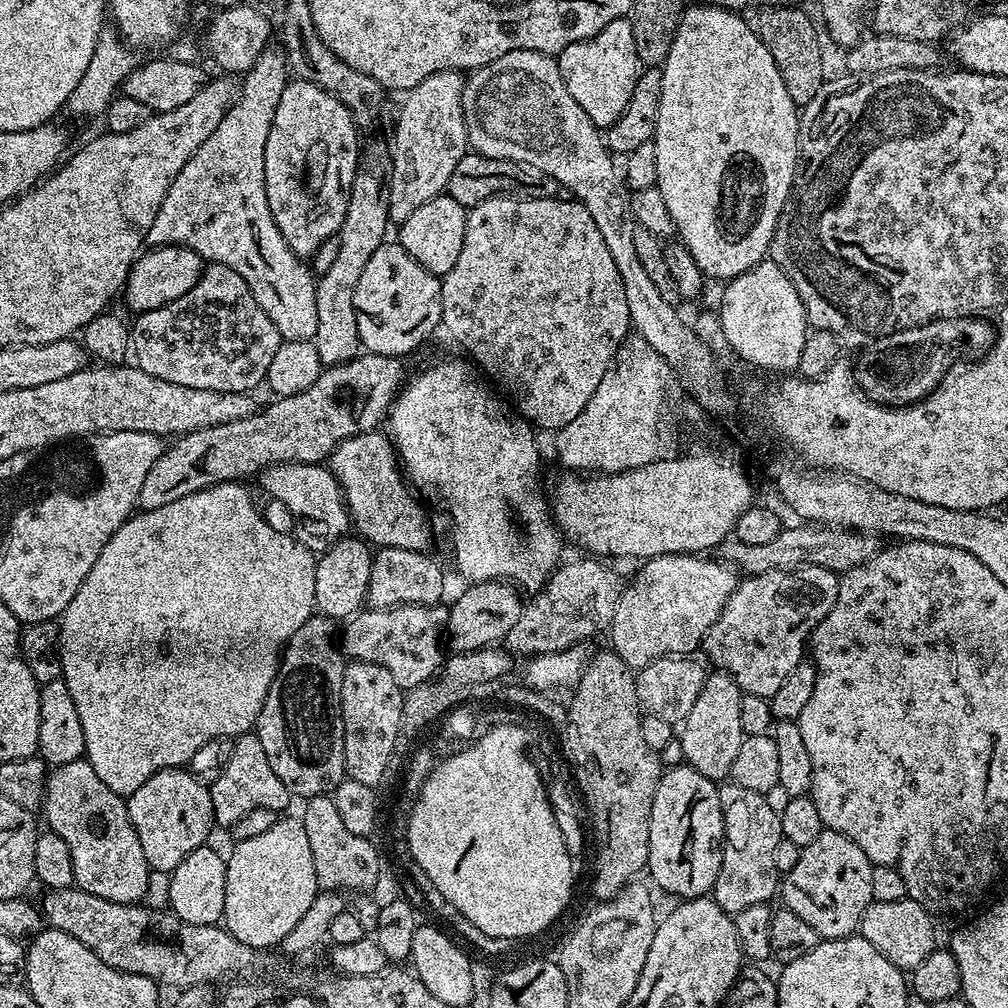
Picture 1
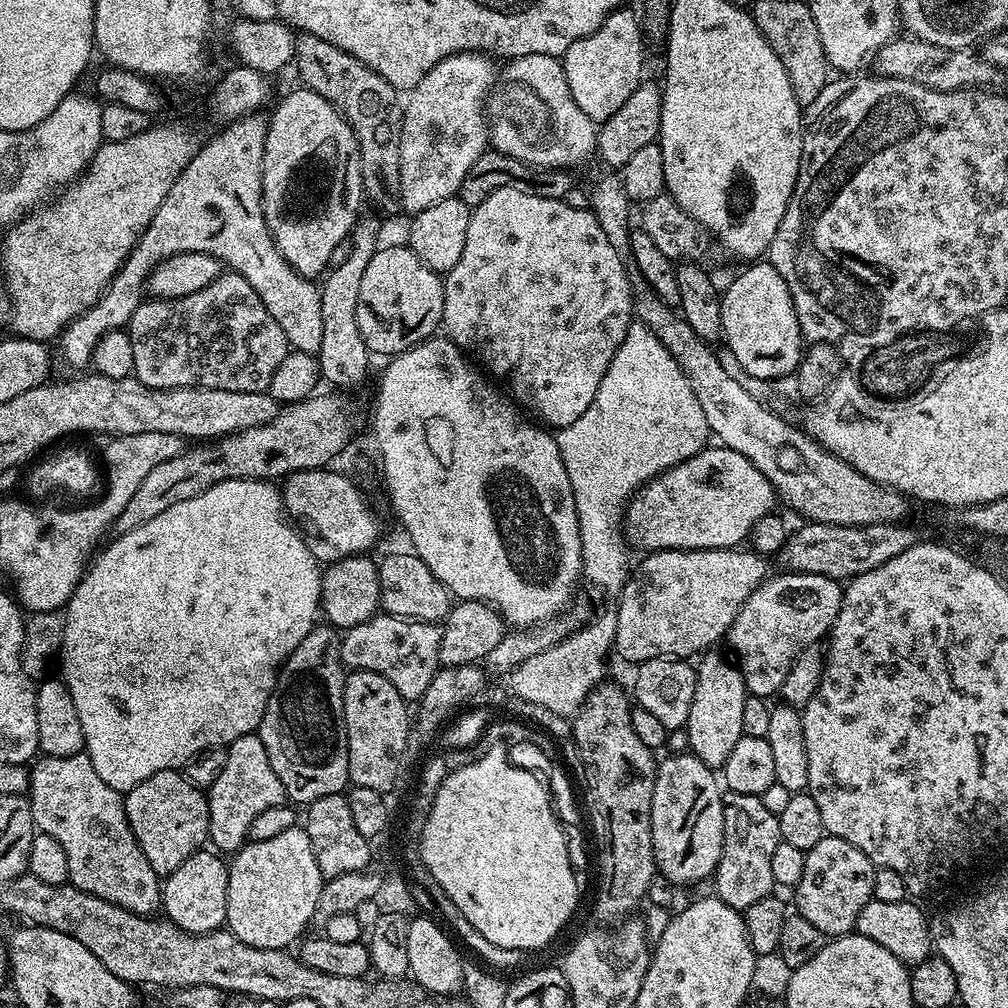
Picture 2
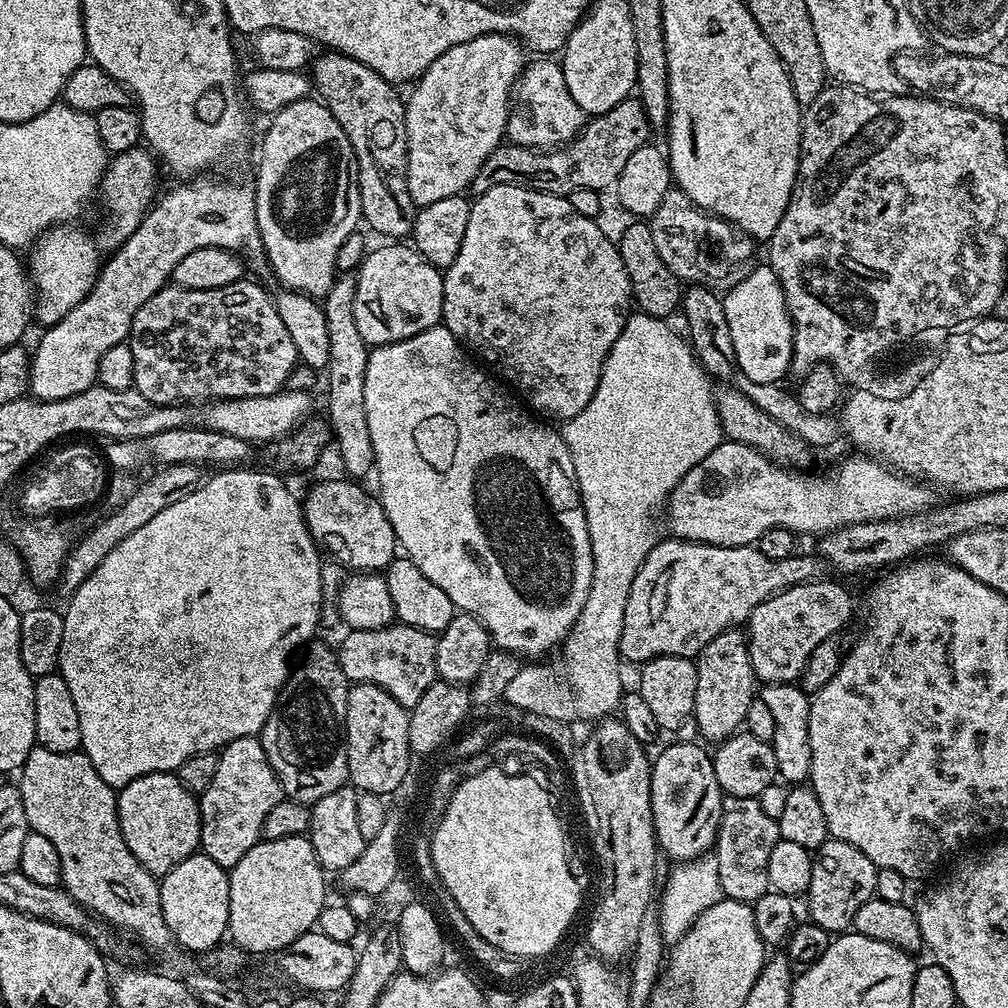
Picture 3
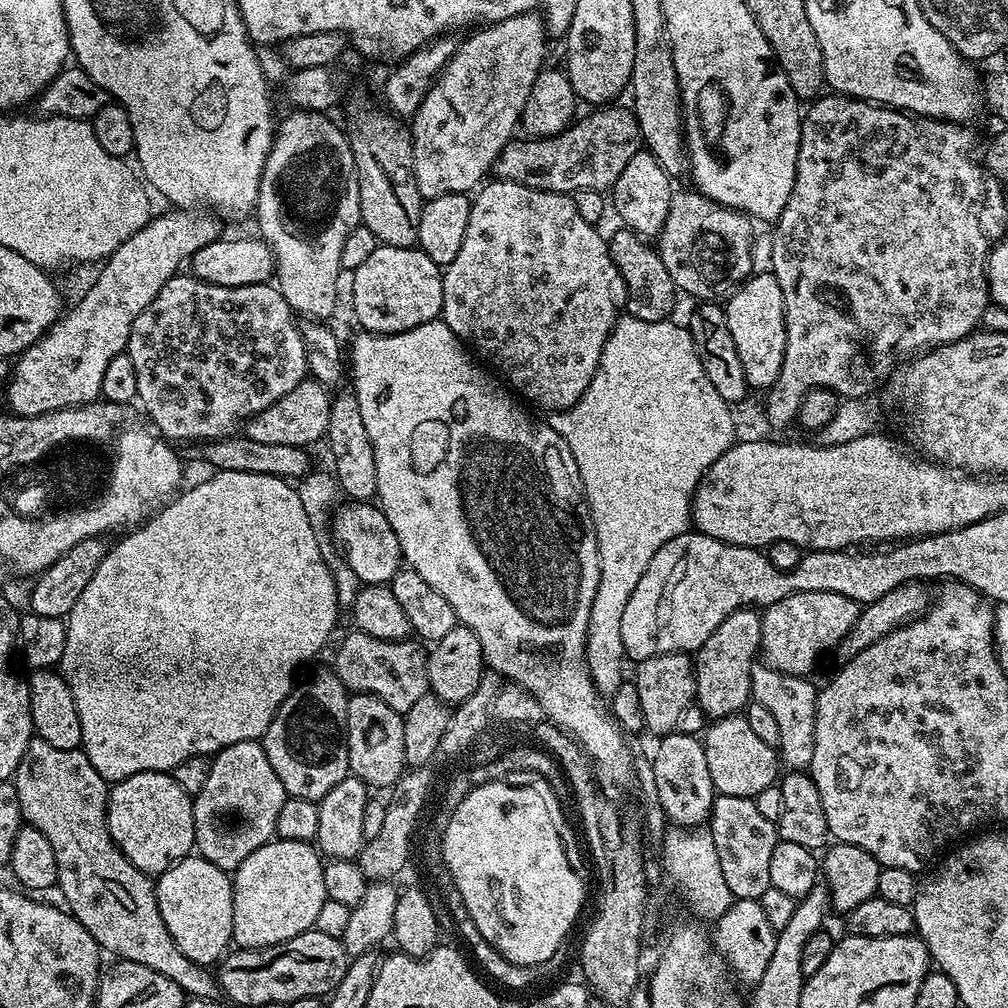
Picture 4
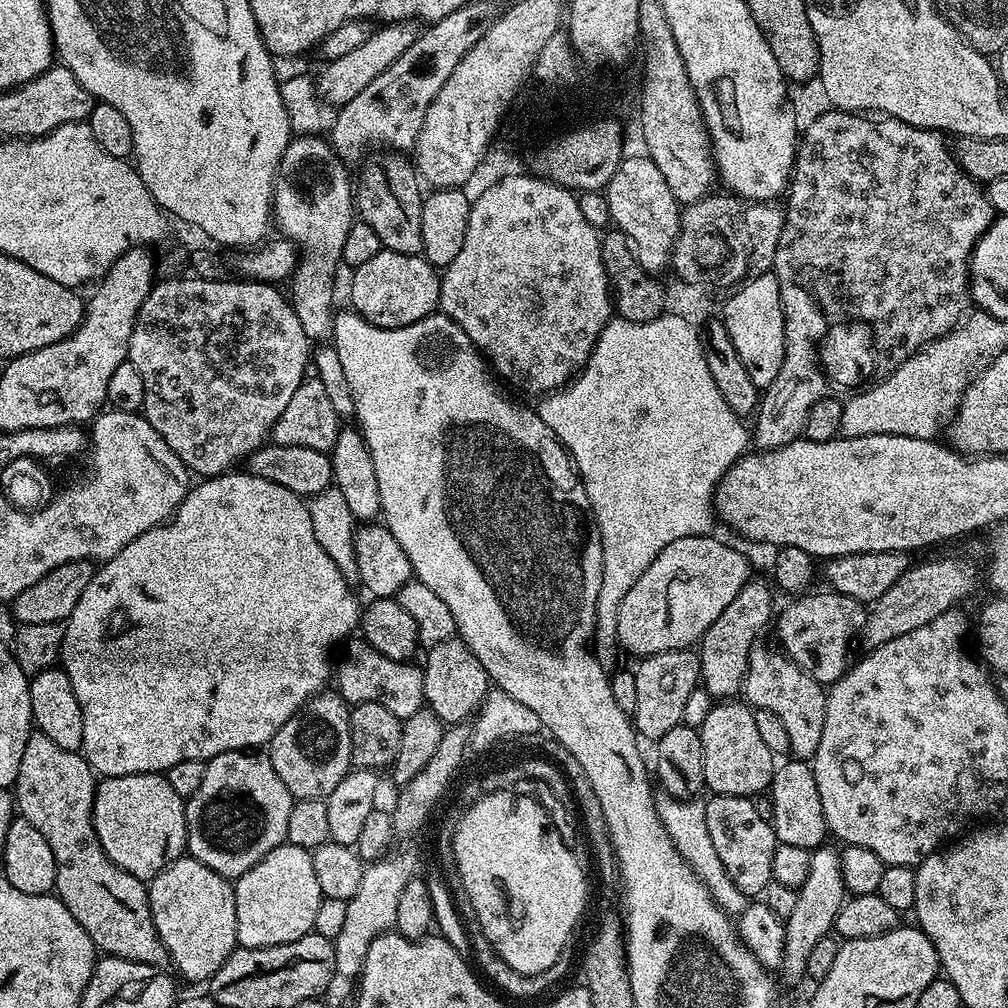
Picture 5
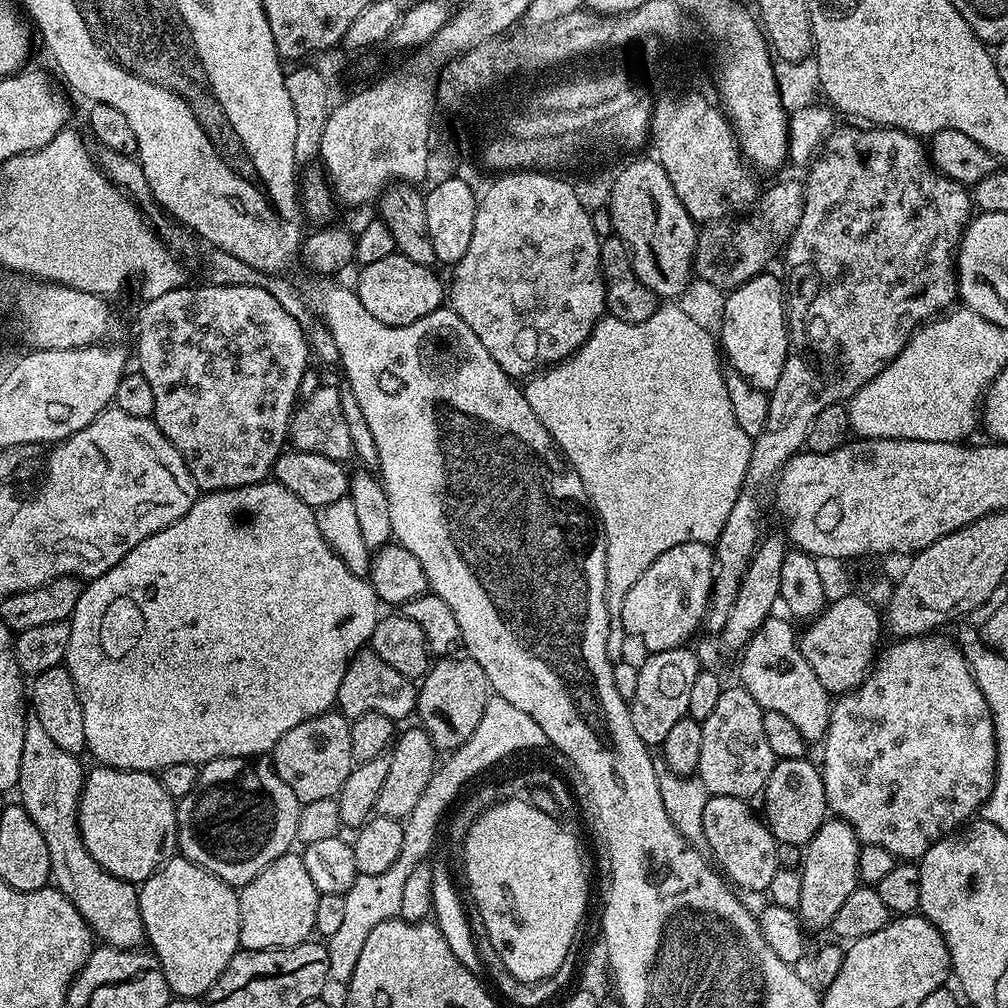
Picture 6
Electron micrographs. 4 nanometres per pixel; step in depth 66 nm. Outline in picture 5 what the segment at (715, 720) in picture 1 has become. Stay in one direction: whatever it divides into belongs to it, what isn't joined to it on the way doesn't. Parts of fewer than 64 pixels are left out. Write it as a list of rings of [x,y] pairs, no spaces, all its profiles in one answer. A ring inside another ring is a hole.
[[[756,578],[749,579],[748,583],[744,584],[742,590],[738,592],[738,598],[734,598],[734,602],[730,602],[730,606],[726,606],[726,610],[722,610],[722,614],[718,614],[718,618],[714,618],[710,630],[706,630],[706,634],[700,639],[698,645],[700,684],[713,698],[732,698],[743,689],[750,650],[763,637],[760,635],[763,634],[764,627],[767,624],[769,627],[774,620],[774,608],[772,612],[773,589],[769,588]]]

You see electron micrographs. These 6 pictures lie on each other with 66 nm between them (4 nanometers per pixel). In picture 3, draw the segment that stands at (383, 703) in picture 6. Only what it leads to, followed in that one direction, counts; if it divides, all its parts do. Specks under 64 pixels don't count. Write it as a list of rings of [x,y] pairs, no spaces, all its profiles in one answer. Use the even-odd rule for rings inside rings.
[[[393,622],[378,630],[352,630],[338,647],[340,669],[352,684],[382,686],[390,698],[394,698],[409,710],[426,694],[426,690],[438,679],[436,674],[436,636],[423,632],[409,624]]]

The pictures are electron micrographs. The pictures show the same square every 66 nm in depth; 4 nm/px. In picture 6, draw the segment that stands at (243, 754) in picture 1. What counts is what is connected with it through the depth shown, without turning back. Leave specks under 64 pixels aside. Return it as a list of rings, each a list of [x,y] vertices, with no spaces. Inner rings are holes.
[[[223,756],[209,760],[200,768],[198,782],[190,794],[186,794],[176,806],[176,842],[183,859],[210,870],[233,886],[249,884],[257,874],[266,870],[270,862],[284,856],[297,843],[300,800],[278,778],[271,763],[264,758]]]

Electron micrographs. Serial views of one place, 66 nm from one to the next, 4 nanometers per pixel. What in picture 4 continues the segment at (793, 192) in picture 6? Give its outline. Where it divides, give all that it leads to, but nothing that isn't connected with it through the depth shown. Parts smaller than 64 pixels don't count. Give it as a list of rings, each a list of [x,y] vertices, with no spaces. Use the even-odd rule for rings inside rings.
[[[678,190],[672,195],[656,249],[677,291],[702,302],[716,302],[739,287],[752,273],[769,271],[772,245],[767,231],[761,228],[751,217],[722,207],[695,190]]]

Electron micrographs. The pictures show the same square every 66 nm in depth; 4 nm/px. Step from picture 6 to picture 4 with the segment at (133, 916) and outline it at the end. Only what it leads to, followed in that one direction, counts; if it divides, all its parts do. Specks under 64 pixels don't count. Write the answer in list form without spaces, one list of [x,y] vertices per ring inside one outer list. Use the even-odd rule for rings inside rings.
[[[39,738],[26,746],[26,754],[22,754],[22,762],[16,767],[14,777],[20,815],[31,827],[42,830],[43,836],[50,841],[54,850],[54,862],[58,862],[58,892],[64,895],[63,903],[67,911],[94,938],[105,953],[113,952],[120,960],[129,960],[138,966],[150,966],[150,970],[158,970],[170,978],[170,982],[178,982],[180,989],[189,997],[197,1000],[220,1000],[222,993],[220,981],[212,976],[203,964],[190,962],[182,950],[170,938],[170,930],[166,930],[166,922],[162,922],[162,914],[156,901],[156,885],[153,877],[147,876],[138,866],[134,866],[116,848],[110,838],[110,830],[106,822],[108,813],[109,781],[94,770],[90,758],[80,748],[74,750],[58,750],[50,746],[50,742]]]

